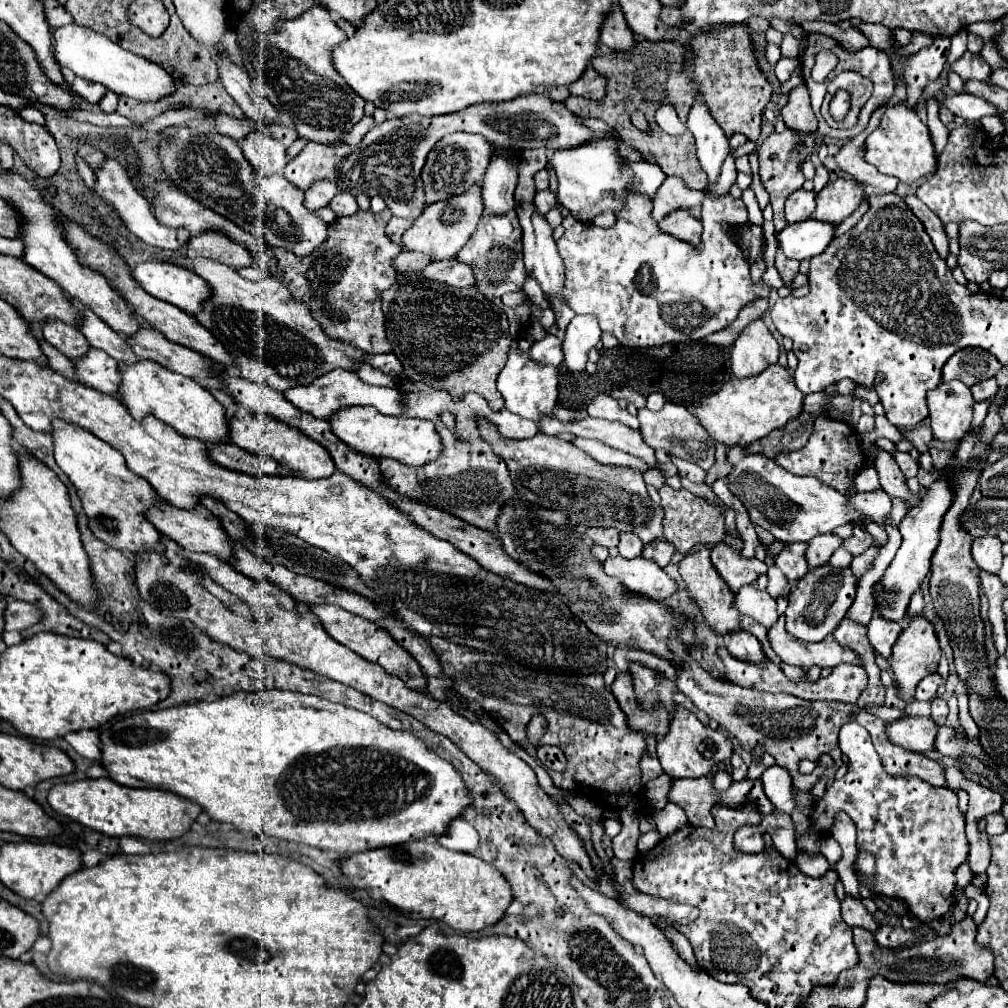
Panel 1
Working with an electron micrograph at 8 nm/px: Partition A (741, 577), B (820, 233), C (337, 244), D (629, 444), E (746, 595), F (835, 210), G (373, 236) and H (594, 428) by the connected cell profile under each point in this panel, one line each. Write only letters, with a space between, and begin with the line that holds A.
A
B
C G
D H
E
F

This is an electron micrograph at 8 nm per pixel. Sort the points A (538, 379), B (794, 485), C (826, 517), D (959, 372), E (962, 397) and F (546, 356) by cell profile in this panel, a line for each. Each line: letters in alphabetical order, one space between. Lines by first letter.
A
B C
D
E
F

